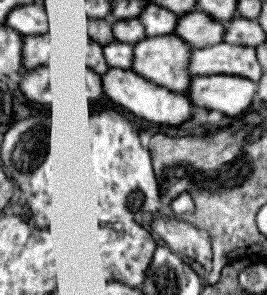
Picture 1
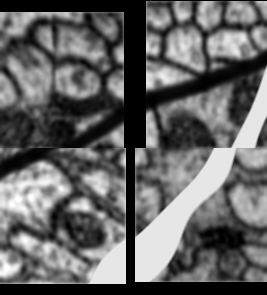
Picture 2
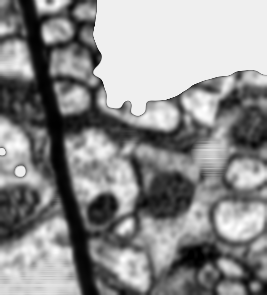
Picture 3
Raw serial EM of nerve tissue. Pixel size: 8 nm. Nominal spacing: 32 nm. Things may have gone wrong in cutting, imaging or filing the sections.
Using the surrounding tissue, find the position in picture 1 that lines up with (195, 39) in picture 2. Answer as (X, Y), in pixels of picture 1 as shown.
(179, 54)

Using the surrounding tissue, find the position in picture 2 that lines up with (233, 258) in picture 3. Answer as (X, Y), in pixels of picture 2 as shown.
(255, 243)

